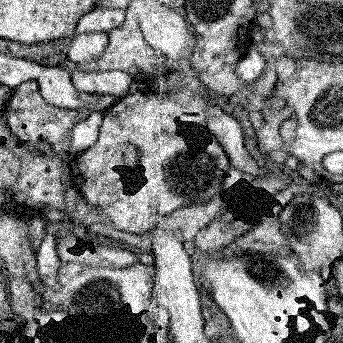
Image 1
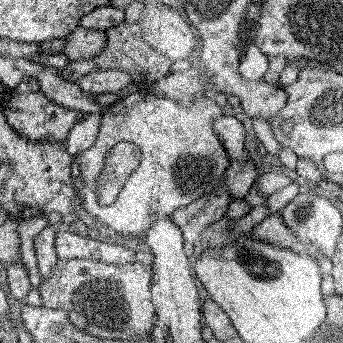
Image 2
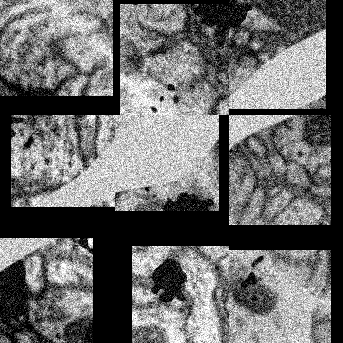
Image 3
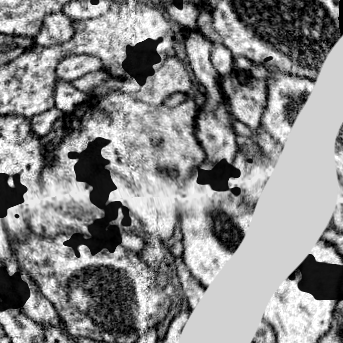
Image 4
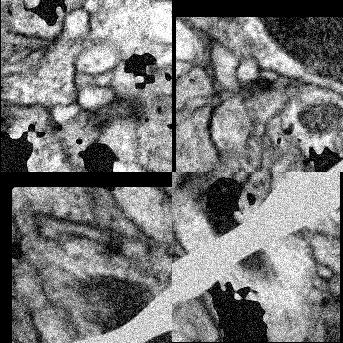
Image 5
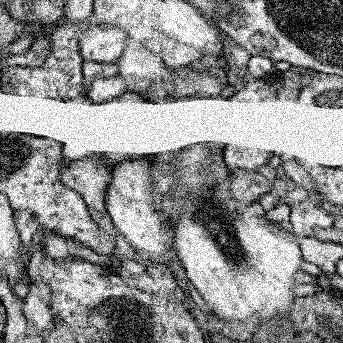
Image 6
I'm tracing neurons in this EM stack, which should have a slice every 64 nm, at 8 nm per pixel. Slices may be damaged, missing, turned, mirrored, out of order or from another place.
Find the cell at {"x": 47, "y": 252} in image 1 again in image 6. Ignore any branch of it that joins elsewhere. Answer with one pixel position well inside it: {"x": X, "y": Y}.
{"x": 27, "y": 225}

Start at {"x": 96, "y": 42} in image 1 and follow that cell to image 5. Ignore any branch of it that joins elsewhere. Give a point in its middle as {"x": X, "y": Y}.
{"x": 77, "y": 24}

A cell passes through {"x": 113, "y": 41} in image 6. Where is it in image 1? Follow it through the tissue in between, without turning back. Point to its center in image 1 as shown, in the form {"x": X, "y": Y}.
{"x": 115, "y": 84}

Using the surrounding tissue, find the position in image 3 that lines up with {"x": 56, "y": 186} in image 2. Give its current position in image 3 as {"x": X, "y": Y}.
{"x": 63, "y": 150}

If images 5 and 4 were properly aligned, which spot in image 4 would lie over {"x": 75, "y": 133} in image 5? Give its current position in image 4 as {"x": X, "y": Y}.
{"x": 53, "y": 140}

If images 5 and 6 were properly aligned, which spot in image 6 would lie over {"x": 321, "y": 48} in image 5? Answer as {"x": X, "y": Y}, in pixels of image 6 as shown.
{"x": 329, "y": 40}

